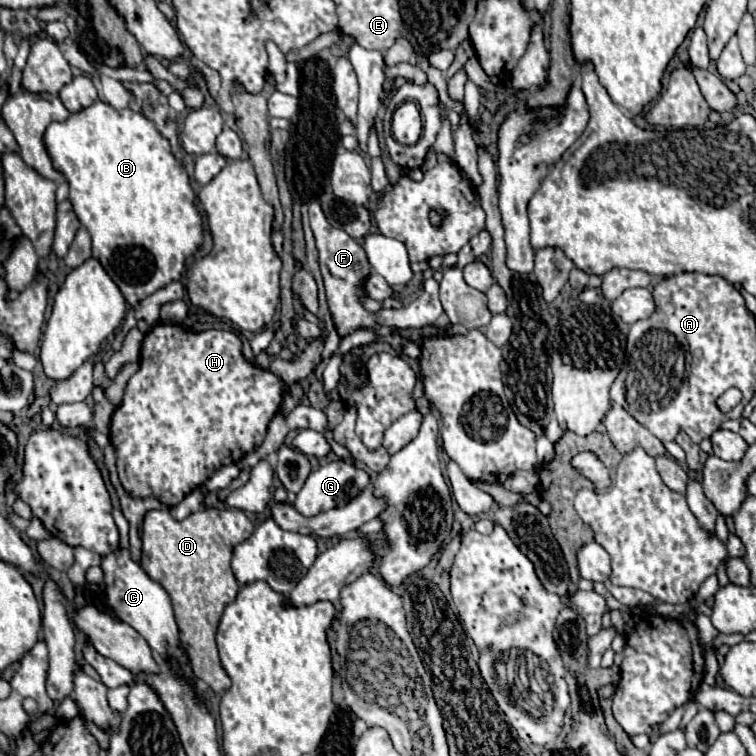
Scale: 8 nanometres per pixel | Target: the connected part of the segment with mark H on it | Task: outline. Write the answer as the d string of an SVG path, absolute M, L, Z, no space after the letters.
M158 321L144 335L140 369L130 377L122 403L110 421L110 441L116 449L122 487L132 497L154 497L166 507L178 505L214 471L228 463L238 463L262 445L268 423L282 407L282 389L284 383L278 375L244 359L242 341L236 333L224 329L194 333L178 323Z

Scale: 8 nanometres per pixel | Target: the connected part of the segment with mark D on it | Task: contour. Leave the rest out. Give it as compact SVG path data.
M203 507L202 511L176 521L168 511L148 511L142 525L142 569L158 581L172 599L180 641L192 661L194 675L206 681L216 693L230 687L230 677L220 665L216 649L216 627L226 603L238 595L238 581L230 569L232 549L250 537L252 521L240 509Z

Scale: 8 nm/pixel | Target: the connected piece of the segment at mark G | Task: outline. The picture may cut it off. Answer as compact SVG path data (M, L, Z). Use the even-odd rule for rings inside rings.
M342 459L328 461L310 473L304 487L300 489L300 493L294 499L294 507L304 517L314 517L318 513L324 513L324 511L330 511L336 507L344 507L370 483L370 479L372 479L372 475L362 467L356 467L354 463L348 463Z

